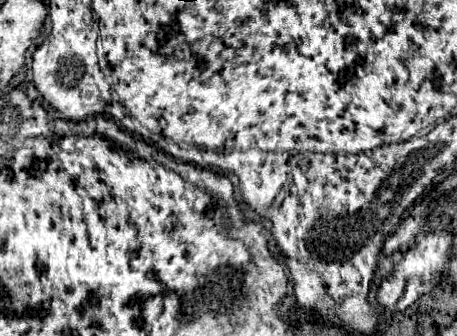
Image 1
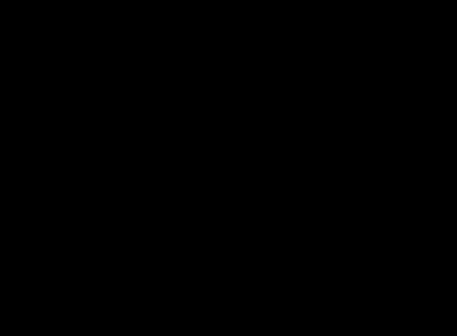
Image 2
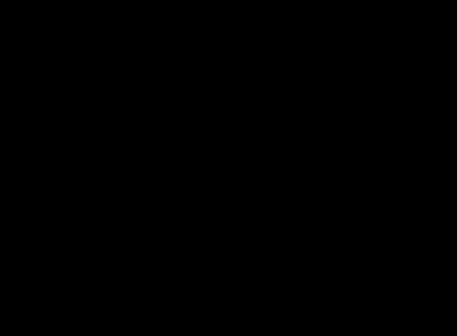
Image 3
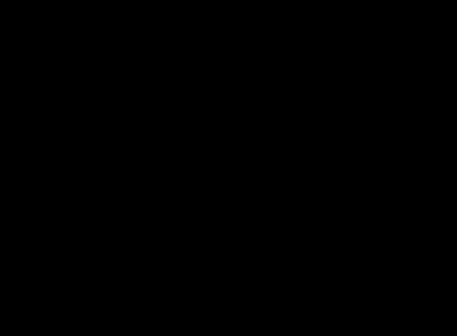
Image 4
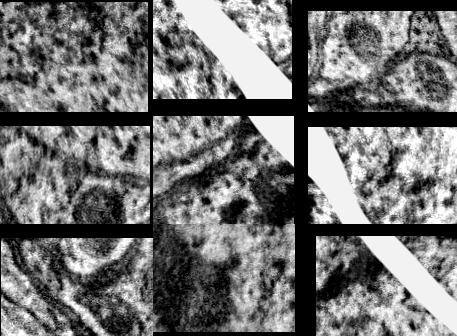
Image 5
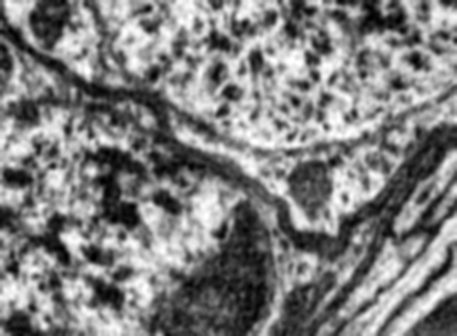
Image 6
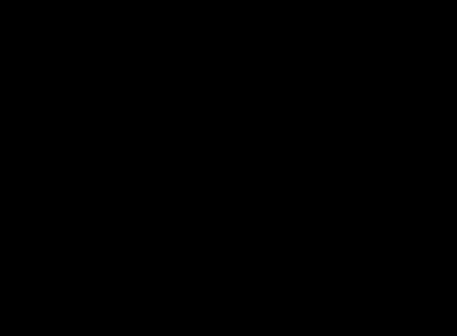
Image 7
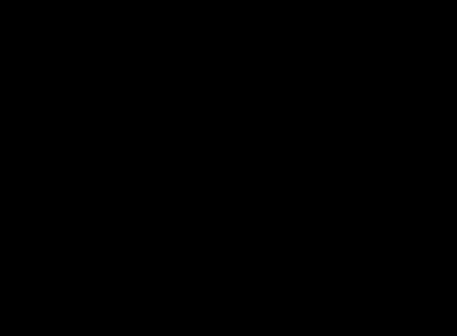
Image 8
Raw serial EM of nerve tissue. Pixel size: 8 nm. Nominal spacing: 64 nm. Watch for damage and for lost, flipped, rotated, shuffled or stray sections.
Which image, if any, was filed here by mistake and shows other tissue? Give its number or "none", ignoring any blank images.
none

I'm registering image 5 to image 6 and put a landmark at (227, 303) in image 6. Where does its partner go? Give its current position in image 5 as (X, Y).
(177, 293)

